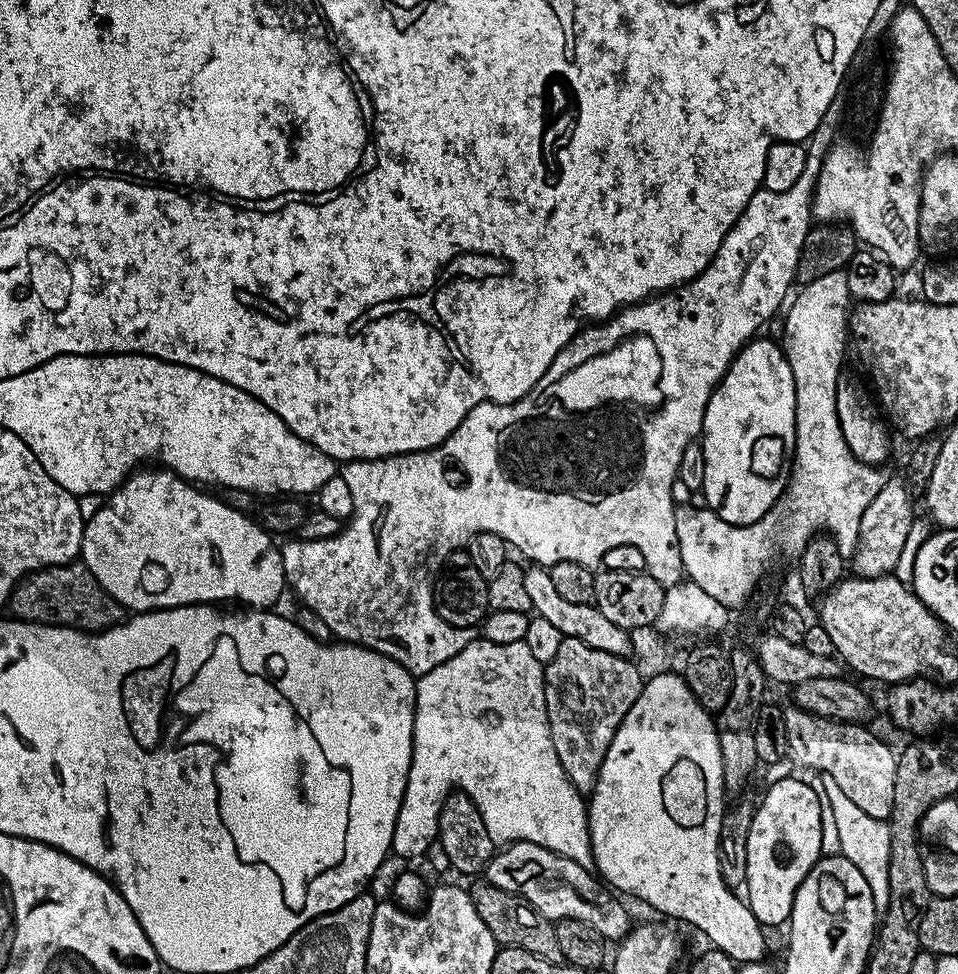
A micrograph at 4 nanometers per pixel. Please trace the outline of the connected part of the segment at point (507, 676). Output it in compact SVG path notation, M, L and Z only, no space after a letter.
M477 638L471 644L466 646L466 650L462 650L458 654L454 654L454 658L450 658L450 662L442 662L442 666L434 666L434 670L430 670L425 676L416 680L416 713L414 714L414 734L412 735L412 761L410 762L410 774L406 778L406 790L404 791L404 801L398 810L398 822L394 822L394 838L392 839L392 852L399 856L402 852L414 852L418 858L423 857L425 853L431 849L432 844L438 840L438 818L440 811L444 805L444 799L449 796L450 790L459 790L465 792L474 802L474 806L478 810L478 814L482 814L482 822L486 822L486 834L490 834L490 838L498 846L507 846L513 844L515 840L525 840L526 842L534 842L538 846L546 846L546 850L554 850L558 854L562 854L566 858L570 858L574 862L578 862L578 866L591 869L592 863L592 843L590 842L590 834L588 833L588 810L586 807L585 797L570 782L570 778L566 778L566 770L562 770L562 762L558 762L558 754L554 754L554 742L550 738L550 722L546 714L546 694L544 693L544 665L538 662L538 658L534 658L534 654L530 654L530 646L526 646L523 640L518 642L510 642L508 645L500 645L498 642L492 642L483 638Z

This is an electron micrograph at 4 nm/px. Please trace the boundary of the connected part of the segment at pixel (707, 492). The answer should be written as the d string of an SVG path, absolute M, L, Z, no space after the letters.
M753 338L741 348L706 406L702 429L705 456L703 503L727 524L753 524L783 497L796 450L796 387L784 349L772 340Z

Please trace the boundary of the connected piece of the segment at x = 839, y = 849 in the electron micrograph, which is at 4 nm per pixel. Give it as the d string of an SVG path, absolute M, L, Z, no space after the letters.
M821 775L819 780L818 788L826 805L823 814L821 855L841 855L854 862L862 878L866 878L866 883L870 886L870 894L886 902L890 896L889 821L870 818L866 810L861 810L855 802L850 802L850 798L846 798L845 792L838 787L838 782L834 782L834 778Z

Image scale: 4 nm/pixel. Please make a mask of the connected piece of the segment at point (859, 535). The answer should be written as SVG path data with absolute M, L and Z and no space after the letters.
M892 476L881 483L879 490L872 494L870 506L864 508L858 517L856 526L856 546L851 549L850 568L861 580L878 578L895 573L900 559L904 556L904 547L908 544L908 535L912 532L912 499L905 477Z

